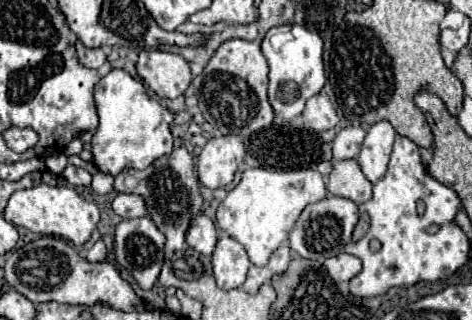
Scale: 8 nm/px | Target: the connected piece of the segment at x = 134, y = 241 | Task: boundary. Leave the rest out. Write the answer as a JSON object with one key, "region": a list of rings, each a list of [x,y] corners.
{"region":[[[149,217],[127,219],[117,225],[117,231],[115,231],[117,265],[129,269],[141,289],[151,289],[153,283],[157,281],[163,267],[163,245],[165,245],[165,235],[157,229],[153,219]]]}

